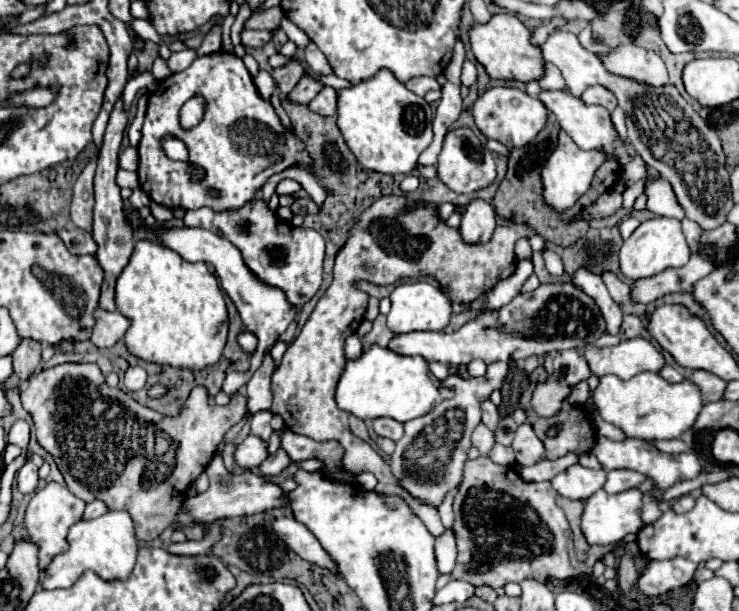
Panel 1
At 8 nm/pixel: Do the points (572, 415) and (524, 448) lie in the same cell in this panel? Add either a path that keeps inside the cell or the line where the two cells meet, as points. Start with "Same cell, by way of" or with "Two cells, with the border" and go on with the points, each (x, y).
Two cells, with the border (527, 421), (533, 427), (537, 438), (545, 445), (544, 459)

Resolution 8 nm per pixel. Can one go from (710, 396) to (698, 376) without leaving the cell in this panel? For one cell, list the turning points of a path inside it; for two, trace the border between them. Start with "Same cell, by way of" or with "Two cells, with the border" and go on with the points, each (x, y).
Same cell, by way of (708, 386)

